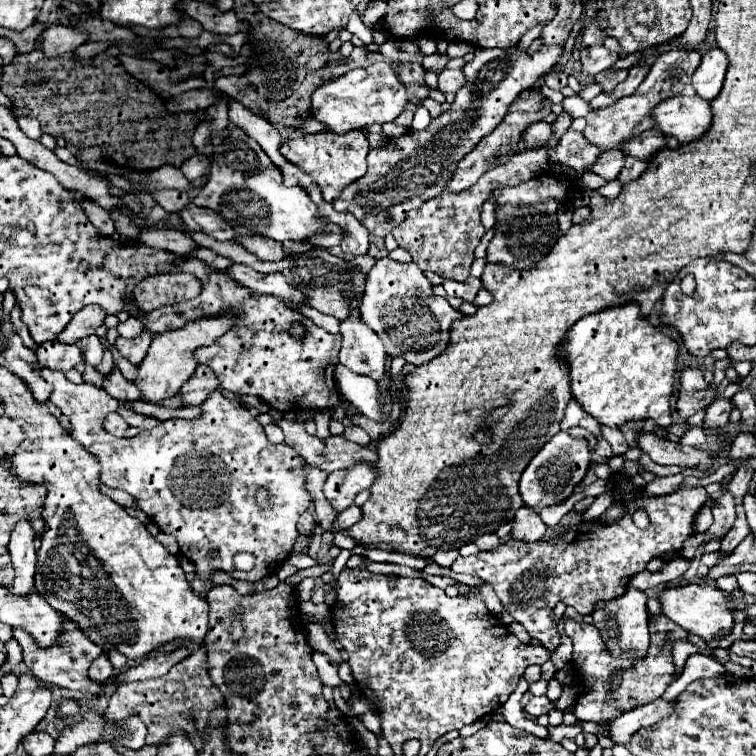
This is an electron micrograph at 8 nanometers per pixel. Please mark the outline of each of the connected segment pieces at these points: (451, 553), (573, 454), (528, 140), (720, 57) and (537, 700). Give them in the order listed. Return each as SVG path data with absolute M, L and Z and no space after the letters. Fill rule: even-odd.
M439 550L437 554L431 558L431 562L437 564L437 560L439 560L439 562L441 562L439 566L443 566L443 568L449 568L449 566L453 564L453 560L459 556L457 550L447 550L447 552L441 552L441 550ZM437 554L439 554L439 556L437 556Z
M561 430L533 456L533 460L521 474L519 492L521 492L525 506L539 514L545 506L565 502L567 498L571 498L575 488L585 478L589 464L591 464L591 450L589 450L587 438L575 438L569 432Z
M535 122L525 130L525 148L533 148L533 146L543 146L547 144L547 150L553 150L557 146L553 132L551 132L551 124L547 122Z
M713 48L703 54L703 60L691 78L691 84L701 98L709 102L717 98L723 88L723 68L727 68L727 56L723 50Z
M535 696L525 704L525 712L531 716L541 716L551 710L551 702L547 696Z

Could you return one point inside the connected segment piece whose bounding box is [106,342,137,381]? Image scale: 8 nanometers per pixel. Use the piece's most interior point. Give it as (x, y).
(129, 371)

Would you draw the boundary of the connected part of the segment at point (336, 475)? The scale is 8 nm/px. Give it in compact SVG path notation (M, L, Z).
M355 464L355 468L345 468L339 472L331 472L323 492L327 500L331 502L335 512L343 512L353 504L353 498L365 490L371 488L375 480L373 468L367 468L367 464Z

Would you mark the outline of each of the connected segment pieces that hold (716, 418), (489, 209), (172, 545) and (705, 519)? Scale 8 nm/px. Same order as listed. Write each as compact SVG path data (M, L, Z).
M721 398L721 400L713 402L705 412L705 428L709 428L709 430L725 428L725 424L729 422L731 410L733 410L733 404L727 398Z
M487 200L481 208L481 222L483 222L484 228L493 228L493 210L495 210L495 202L493 200Z
M161 532L156 539L166 547L170 554L176 557L180 555L179 546L174 536Z
M705 506L697 512L695 516L695 532L707 532L709 526L713 524L713 514L711 514L711 506Z

